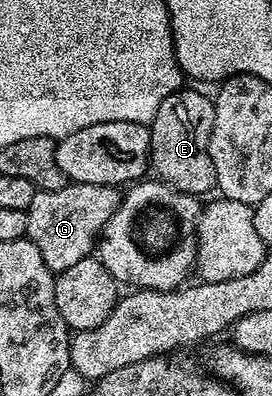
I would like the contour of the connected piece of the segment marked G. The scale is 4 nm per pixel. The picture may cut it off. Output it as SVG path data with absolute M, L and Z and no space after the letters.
M67 182L63 190L38 190L27 212L27 238L39 246L43 262L54 273L68 270L75 262L94 255L105 223L121 205L122 193L111 184L74 184Z

